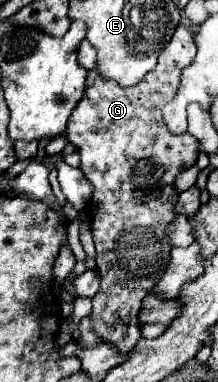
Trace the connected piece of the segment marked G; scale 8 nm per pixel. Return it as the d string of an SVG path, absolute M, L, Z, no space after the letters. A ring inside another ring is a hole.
M179 25L159 53L157 67L137 85L121 87L111 79L103 79L97 69L91 69L87 73L85 95L73 109L65 131L67 141L79 151L81 171L95 189L93 203L87 205L97 247L95 263L101 277L101 289L93 297L93 329L103 341L115 341L123 349L131 349L141 339L139 311L143 297L151 293L169 265L171 241L167 227L177 215L175 203L179 197L175 179L183 169L195 165L199 155L195 137L189 133L171 133L161 115L161 109L177 95L181 71L191 65L195 53L195 33ZM147 157L151 157L151 165L137 165Z

